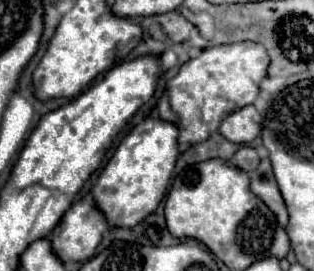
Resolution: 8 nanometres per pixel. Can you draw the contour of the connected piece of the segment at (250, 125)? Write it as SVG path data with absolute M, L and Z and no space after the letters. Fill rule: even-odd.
M248 105L228 115L220 125L220 133L232 143L238 143L238 145L250 143L254 137L258 137L260 123L262 123L260 113L256 111L254 105Z

